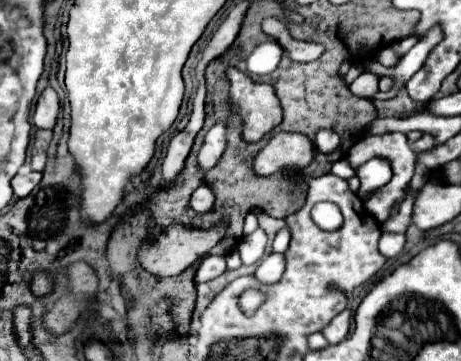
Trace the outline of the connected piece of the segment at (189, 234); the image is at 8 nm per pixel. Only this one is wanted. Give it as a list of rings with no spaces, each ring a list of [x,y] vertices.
[[[225,224],[213,226],[211,230],[187,230],[185,226],[171,226],[171,230],[167,230],[155,240],[155,244],[143,246],[139,250],[139,262],[147,272],[155,276],[177,276],[183,270],[187,270],[197,258],[209,254],[209,250],[223,238],[223,234],[225,234]]]

